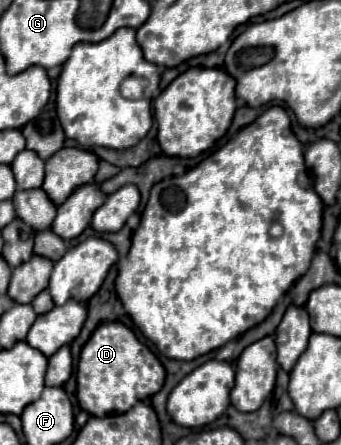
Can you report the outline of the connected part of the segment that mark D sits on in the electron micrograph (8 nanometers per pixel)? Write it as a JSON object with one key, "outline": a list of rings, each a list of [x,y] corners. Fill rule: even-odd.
{"outline":[[[106,321],[96,327],[88,343],[82,347],[76,379],[78,379],[78,401],[84,411],[96,417],[124,413],[136,401],[148,399],[158,393],[164,385],[164,367],[158,357],[138,341],[132,329],[118,321]]]}

